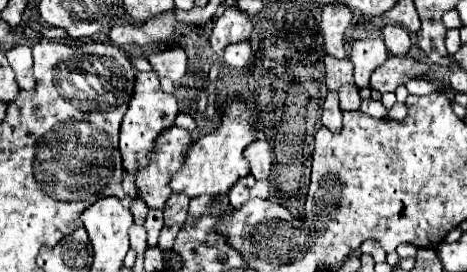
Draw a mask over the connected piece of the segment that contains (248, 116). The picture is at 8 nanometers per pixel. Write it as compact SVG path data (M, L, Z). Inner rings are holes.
M242 101L228 103L222 111L220 127L190 145L182 171L174 175L174 179L170 181L172 191L178 195L184 193L190 199L200 195L220 195L220 193L228 193L240 177L246 177L250 171L246 159L242 157L242 151L246 149L246 145L254 141L256 135L256 129L252 127L254 111L256 111L254 105L246 105Z

